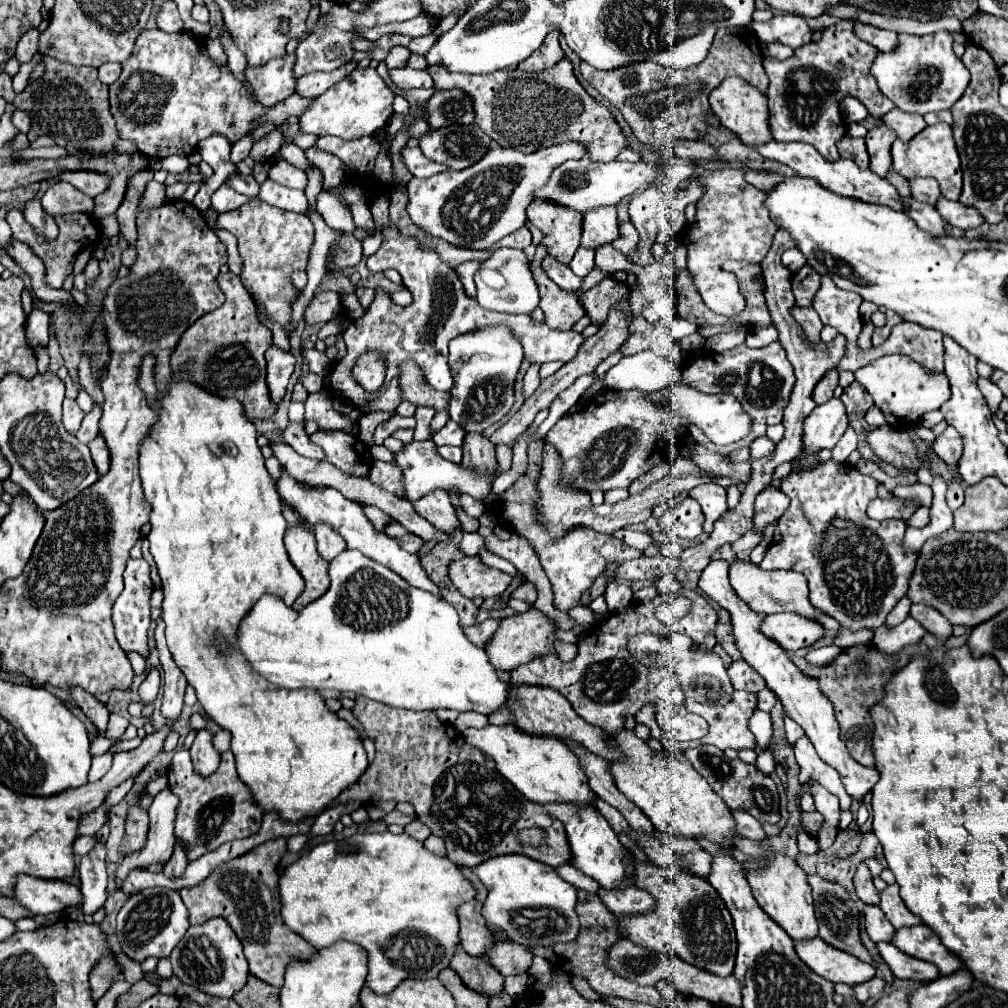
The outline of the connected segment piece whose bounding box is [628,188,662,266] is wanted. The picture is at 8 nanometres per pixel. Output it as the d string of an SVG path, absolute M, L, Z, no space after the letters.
M646 188L640 194L636 194L630 204L630 220L636 226L636 230L640 232L640 244L638 244L636 254L632 254L628 258L642 266L654 262L650 248L652 248L652 244L656 240L656 232L658 232L656 204L660 198L662 198L662 194L658 188Z

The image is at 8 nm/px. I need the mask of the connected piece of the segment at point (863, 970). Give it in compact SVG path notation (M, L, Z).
M810 938L808 942L796 942L794 940L796 954L800 960L818 976L830 980L830 982L844 982L848 986L866 982L874 976L874 966L868 962L860 962L850 954L844 954L842 950L836 950L834 946L828 946L824 940Z

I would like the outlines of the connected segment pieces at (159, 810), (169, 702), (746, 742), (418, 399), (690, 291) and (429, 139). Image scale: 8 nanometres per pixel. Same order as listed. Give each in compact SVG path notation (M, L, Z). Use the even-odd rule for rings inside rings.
M168 788L154 796L154 802L148 810L150 828L148 828L148 838L146 838L144 850L138 850L136 854L128 854L124 858L124 862L120 864L120 868L116 872L118 888L124 880L124 876L128 876L128 872L132 868L168 862L168 858L172 856L172 850L174 850L176 806L178 806L178 798Z
M158 618L156 620L156 628L154 628L154 640L156 640L156 648L160 654L160 664L162 664L162 672L164 672L164 702L160 712L174 722L184 706L184 690L186 690L186 678L184 672L176 666L168 646L166 646L166 638L164 638L164 620Z
M734 692L734 698L726 704L726 706L704 706L704 704L700 704L700 702L696 702L696 700L686 700L686 708L690 710L690 712L696 712L698 716L702 716L702 718L706 718L706 722L708 722L708 726L710 726L710 732L706 734L706 738L700 738L698 742L686 742L686 744L680 744L680 748L684 750L684 748L692 748L692 746L696 746L696 744L712 744L712 746L716 746L716 748L720 748L720 750L728 750L728 748L734 748L734 750L744 750L744 748L756 748L756 738L754 738L754 734L750 732L750 728L748 728L748 720L750 720L750 716L754 714L754 710L758 708L756 706L758 704L758 696L756 694L748 694L748 692Z
M404 362L400 374L400 386L404 392L404 400L414 402L416 406L430 406L434 410L446 410L450 402L450 392L432 390L424 380L422 370L414 362Z
M678 270L678 280L676 280L676 306L678 306L678 316L684 318L684 320L690 320L696 326L730 322L730 318L720 318L710 308L704 306L700 294L692 286L690 274L686 270Z
M452 124L432 130L420 138L420 150L432 162L440 162L450 170L464 170L476 164L490 148L490 138L476 126Z

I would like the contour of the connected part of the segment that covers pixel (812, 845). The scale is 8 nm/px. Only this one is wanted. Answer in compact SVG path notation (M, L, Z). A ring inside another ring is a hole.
M798 832L798 848L804 854L814 854L818 850L816 838L812 834L808 834L808 832Z

